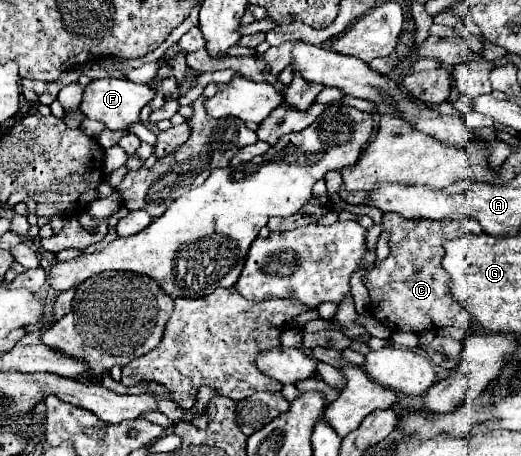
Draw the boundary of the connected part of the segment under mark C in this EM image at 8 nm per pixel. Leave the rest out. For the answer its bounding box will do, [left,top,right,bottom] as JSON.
[368,213,470,333]

